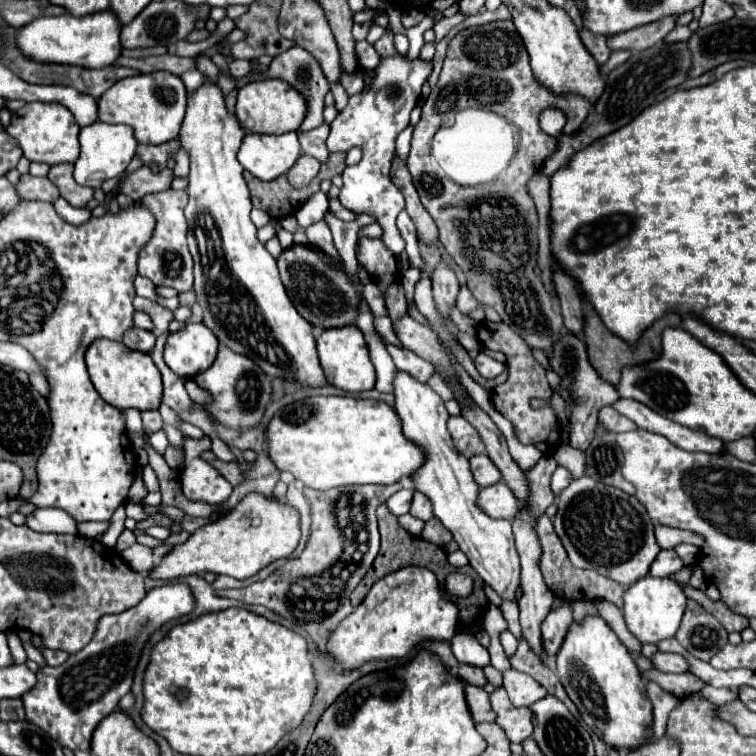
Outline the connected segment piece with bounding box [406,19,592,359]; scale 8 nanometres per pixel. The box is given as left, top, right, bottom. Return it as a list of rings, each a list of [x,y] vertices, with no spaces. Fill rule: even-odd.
[[[510,19],[480,27],[468,27],[454,35],[448,45],[448,55],[444,59],[440,79],[422,105],[422,117],[414,127],[406,163],[422,205],[436,221],[444,249],[464,271],[468,289],[472,291],[476,301],[494,307],[502,317],[502,323],[510,325],[530,349],[542,349],[550,359],[550,349],[554,347],[558,333],[562,333],[564,323],[556,295],[548,293],[540,277],[534,273],[538,257],[538,215],[534,201],[526,189],[528,179],[542,167],[546,157],[550,157],[558,145],[558,141],[546,135],[538,125],[538,115],[546,107],[562,109],[568,117],[568,125],[562,131],[574,133],[590,113],[592,103],[574,93],[556,95],[550,93],[544,85],[538,85],[530,69],[524,41]],[[466,107],[502,115],[516,127],[520,137],[518,151],[508,169],[500,179],[488,185],[462,187],[454,183],[448,175],[444,175],[430,153],[430,141],[446,123],[446,117]]]

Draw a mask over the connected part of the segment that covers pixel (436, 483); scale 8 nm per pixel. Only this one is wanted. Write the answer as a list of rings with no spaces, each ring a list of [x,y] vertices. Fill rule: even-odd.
[[[408,373],[396,375],[394,397],[404,437],[414,441],[426,455],[424,463],[412,473],[416,491],[424,493],[432,501],[434,517],[438,517],[444,527],[450,529],[460,551],[466,553],[472,569],[484,579],[484,583],[488,583],[504,601],[516,601],[516,591],[520,587],[520,559],[514,547],[512,523],[496,521],[474,505],[480,487],[472,479],[468,459],[454,449],[454,443],[446,429],[448,411],[444,407],[444,401],[428,385],[418,383]]]

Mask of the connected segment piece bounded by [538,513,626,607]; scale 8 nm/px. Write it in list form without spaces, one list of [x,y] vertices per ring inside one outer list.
[[[544,513],[542,517],[538,517],[538,537],[540,537],[540,545],[542,545],[542,557],[538,561],[540,569],[542,569],[542,577],[548,585],[548,589],[562,601],[610,601],[616,607],[622,607],[622,593],[624,593],[624,585],[618,585],[616,581],[602,577],[600,573],[594,571],[586,571],[586,569],[578,569],[574,565],[570,565],[570,559],[566,555],[564,545],[560,543],[558,535],[554,533],[552,521],[550,517]]]

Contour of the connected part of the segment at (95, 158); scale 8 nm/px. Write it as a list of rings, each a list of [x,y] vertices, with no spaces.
[[[96,121],[94,125],[82,127],[80,129],[80,157],[74,163],[74,179],[80,185],[88,185],[88,187],[100,187],[102,181],[112,179],[112,177],[120,177],[128,163],[132,161],[134,153],[136,153],[136,139],[134,133],[128,125],[108,125],[102,121]]]

